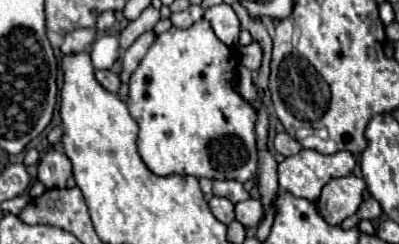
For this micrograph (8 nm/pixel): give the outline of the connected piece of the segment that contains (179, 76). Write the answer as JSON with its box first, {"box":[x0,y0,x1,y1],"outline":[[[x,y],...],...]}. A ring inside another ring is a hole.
{"box":[128,19,258,181],"outline":[[[206,19],[196,21],[190,29],[178,29],[172,27],[166,33],[160,33],[156,37],[156,41],[152,43],[152,47],[148,49],[148,53],[144,55],[144,59],[140,61],[140,65],[136,67],[136,71],[130,75],[128,81],[128,111],[130,115],[136,119],[140,133],[138,133],[138,153],[142,157],[142,161],[148,165],[148,169],[156,175],[194,175],[194,177],[208,177],[208,179],[234,179],[234,181],[248,181],[256,177],[256,163],[258,163],[258,149],[256,149],[256,135],[254,135],[254,123],[256,123],[256,109],[236,91],[236,69],[238,69],[238,61],[232,59],[234,53],[230,51],[230,47],[226,47],[212,31],[210,23]]]}

